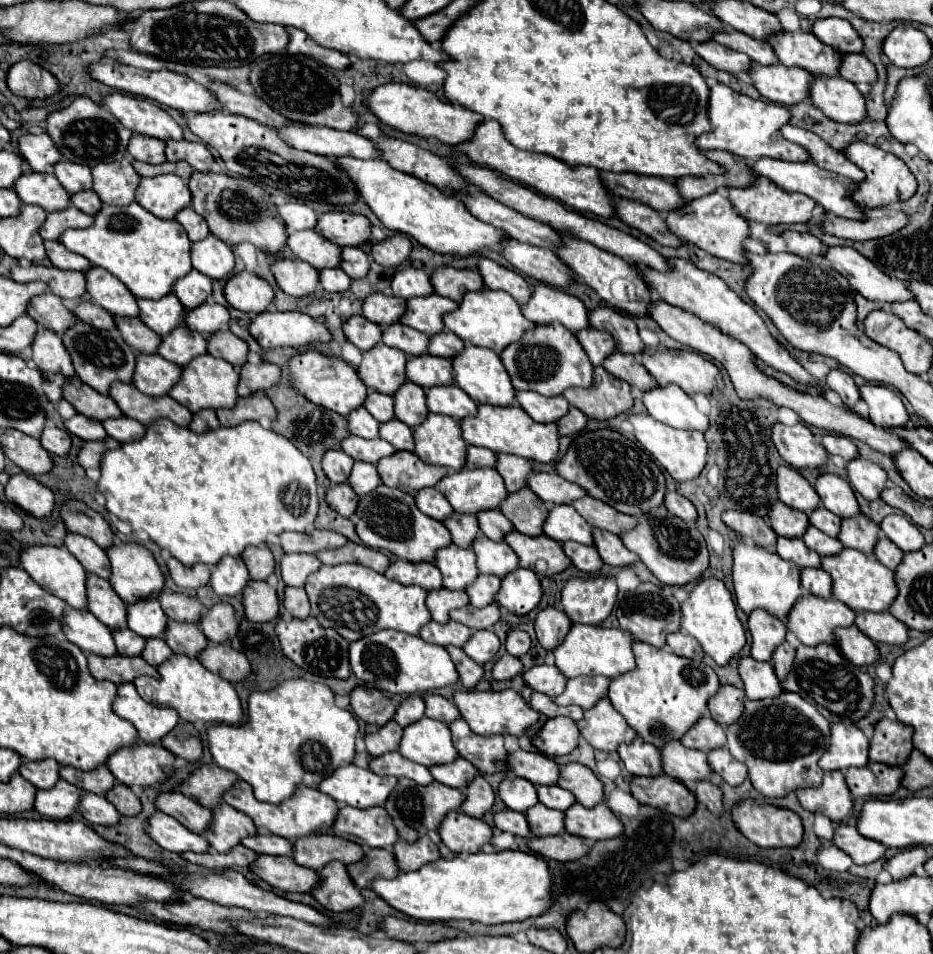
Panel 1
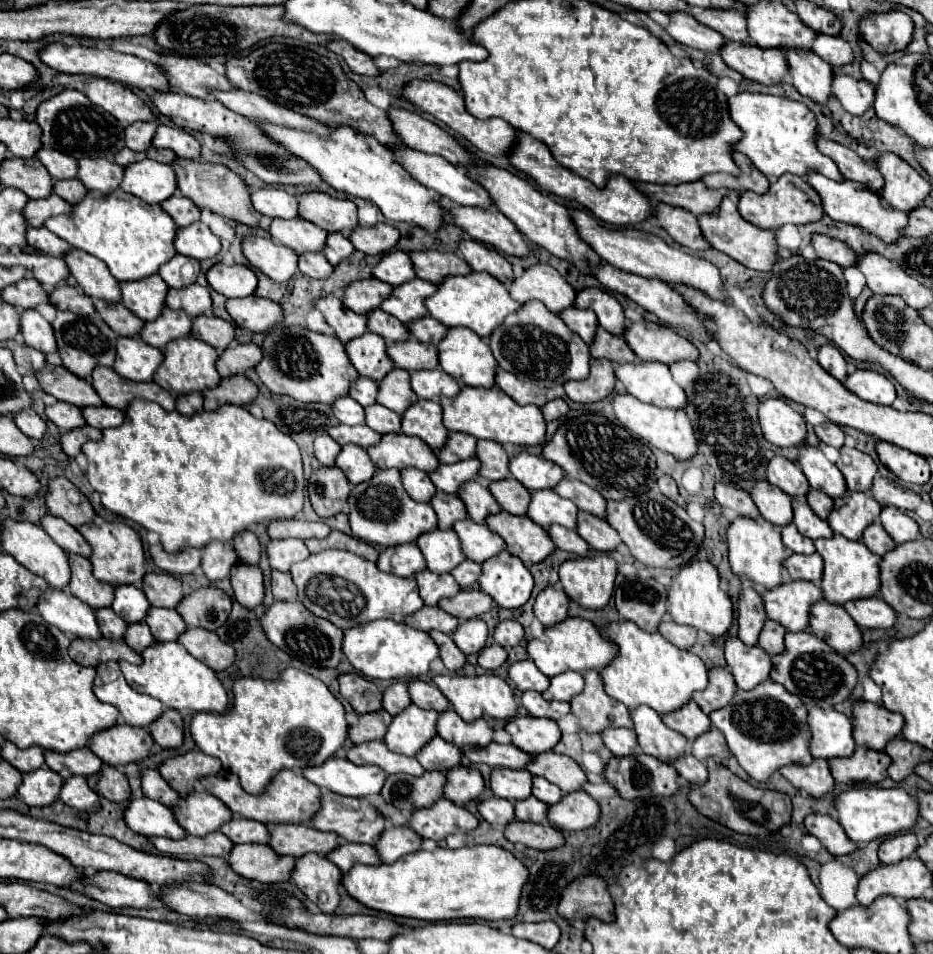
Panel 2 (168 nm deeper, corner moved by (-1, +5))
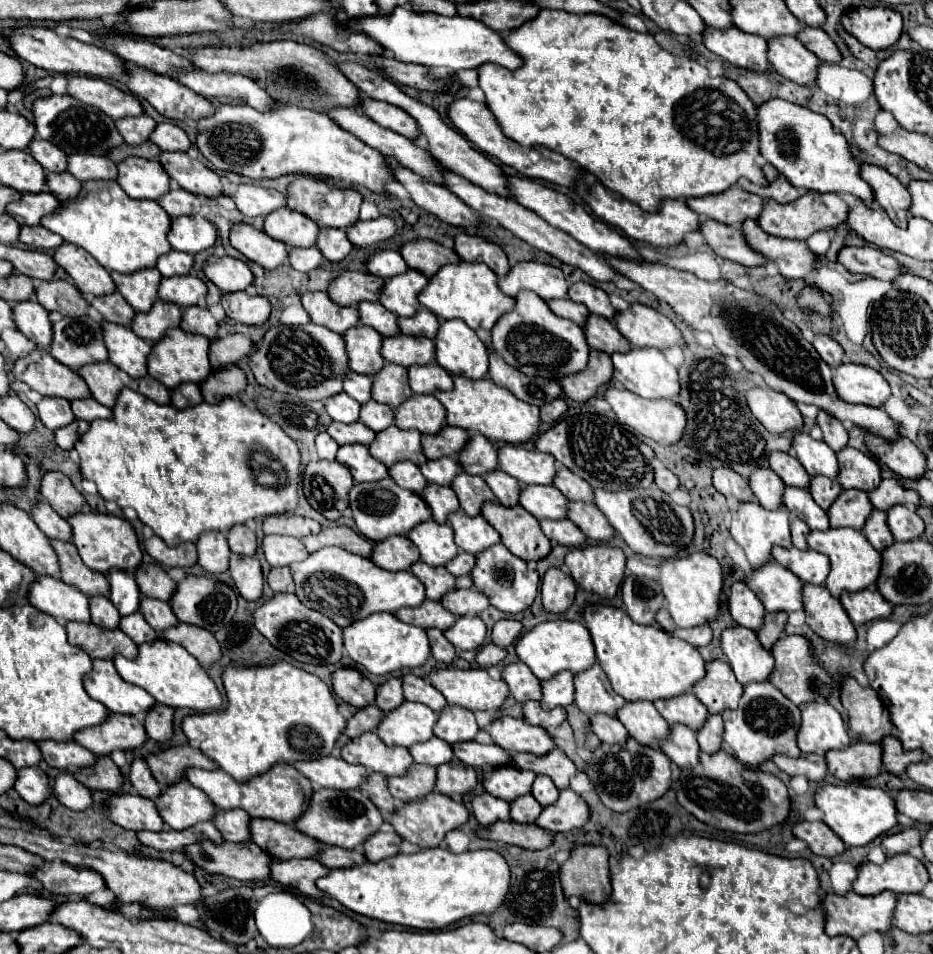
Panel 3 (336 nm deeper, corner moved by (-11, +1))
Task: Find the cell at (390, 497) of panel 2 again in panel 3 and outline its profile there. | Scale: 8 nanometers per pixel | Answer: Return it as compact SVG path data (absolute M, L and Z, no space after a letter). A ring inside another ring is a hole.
M389 477L373 483L355 483L349 491L349 507L359 533L371 541L381 541L389 535L407 535L407 531L415 525L431 519L431 509L427 509L427 503L417 493L409 493L391 483Z

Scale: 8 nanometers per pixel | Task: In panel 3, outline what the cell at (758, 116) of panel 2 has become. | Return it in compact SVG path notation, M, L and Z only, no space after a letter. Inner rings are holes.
M771 99L763 103L757 111L761 155L779 173L783 173L791 185L817 193L847 193L873 207L873 189L859 175L861 163L849 151L845 137L833 131L831 121L827 117L783 99Z

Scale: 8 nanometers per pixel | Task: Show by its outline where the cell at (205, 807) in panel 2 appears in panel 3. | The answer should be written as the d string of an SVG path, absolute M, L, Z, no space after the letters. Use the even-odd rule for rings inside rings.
M177 781L165 787L155 799L161 819L175 831L183 831L201 821L211 821L215 805L209 803L205 793L195 789L189 781Z

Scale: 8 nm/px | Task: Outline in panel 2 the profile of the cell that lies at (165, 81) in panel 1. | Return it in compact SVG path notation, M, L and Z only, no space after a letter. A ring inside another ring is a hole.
M51 43L49 47L45 47L41 51L41 59L43 63L47 63L49 67L53 67L55 71L61 73L77 73L77 75L93 75L93 77L103 77L109 81L119 81L123 85L131 85L149 93L161 93L161 91L171 91L169 87L169 79L165 75L165 71L145 59L139 59L135 55L127 55L127 53L119 53L113 49L97 49L97 47L81 47L81 45L63 45L63 43Z

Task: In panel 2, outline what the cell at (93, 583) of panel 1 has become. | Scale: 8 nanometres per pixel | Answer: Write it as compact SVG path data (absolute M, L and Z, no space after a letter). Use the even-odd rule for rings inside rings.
M69 555L69 563L71 563L71 583L69 583L69 591L81 599L83 603L91 605L93 609L103 609L103 607L111 607L113 605L113 585L97 581L93 575L93 565L89 559L85 557L77 557L77 555Z

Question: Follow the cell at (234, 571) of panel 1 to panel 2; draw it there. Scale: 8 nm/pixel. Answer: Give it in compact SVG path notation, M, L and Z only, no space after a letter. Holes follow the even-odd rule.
M213 541L203 549L201 571L209 581L221 581L231 575L231 569L239 563L233 545L223 541Z

